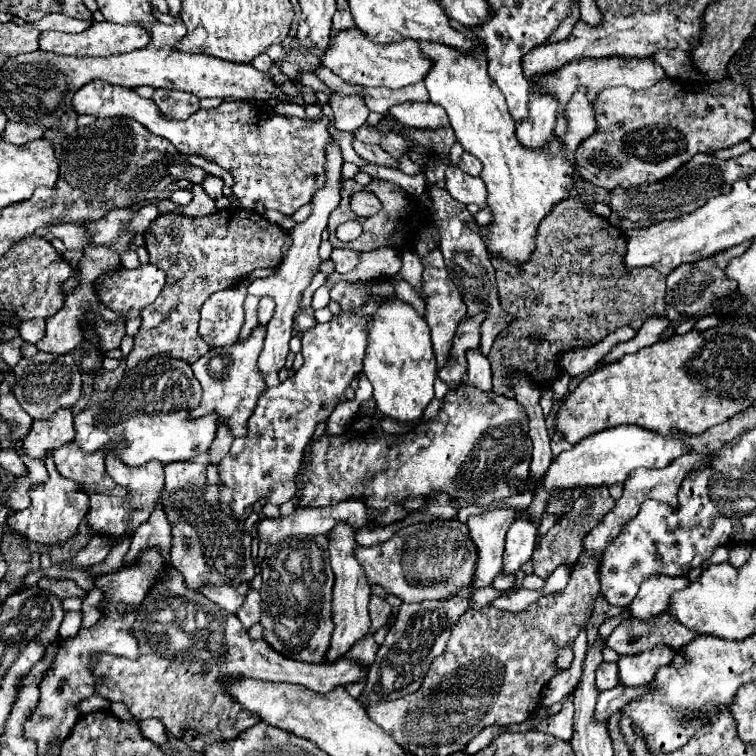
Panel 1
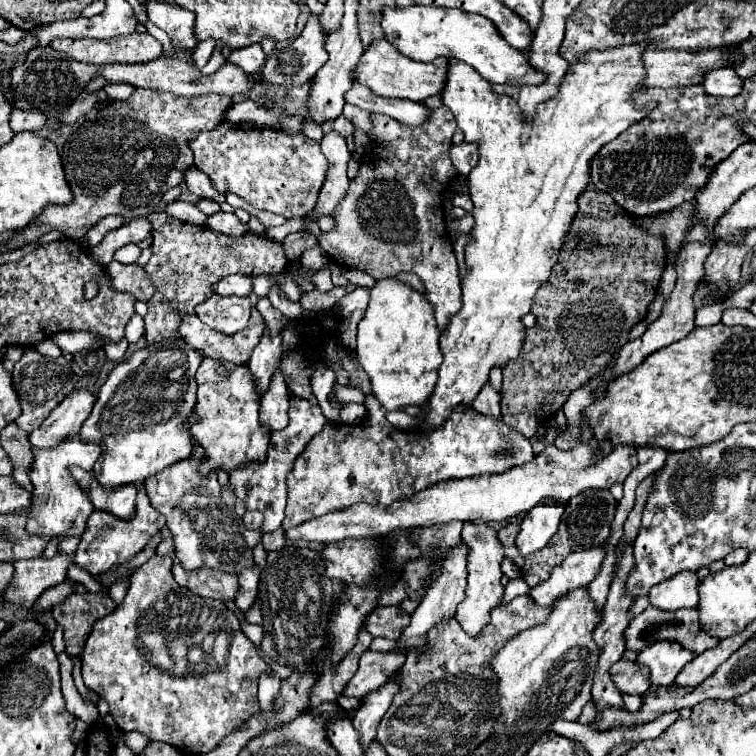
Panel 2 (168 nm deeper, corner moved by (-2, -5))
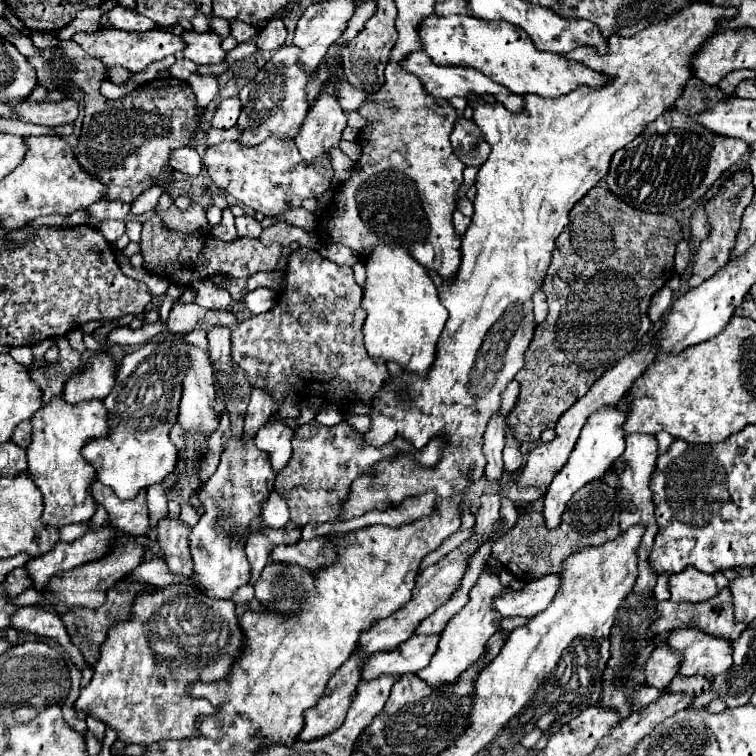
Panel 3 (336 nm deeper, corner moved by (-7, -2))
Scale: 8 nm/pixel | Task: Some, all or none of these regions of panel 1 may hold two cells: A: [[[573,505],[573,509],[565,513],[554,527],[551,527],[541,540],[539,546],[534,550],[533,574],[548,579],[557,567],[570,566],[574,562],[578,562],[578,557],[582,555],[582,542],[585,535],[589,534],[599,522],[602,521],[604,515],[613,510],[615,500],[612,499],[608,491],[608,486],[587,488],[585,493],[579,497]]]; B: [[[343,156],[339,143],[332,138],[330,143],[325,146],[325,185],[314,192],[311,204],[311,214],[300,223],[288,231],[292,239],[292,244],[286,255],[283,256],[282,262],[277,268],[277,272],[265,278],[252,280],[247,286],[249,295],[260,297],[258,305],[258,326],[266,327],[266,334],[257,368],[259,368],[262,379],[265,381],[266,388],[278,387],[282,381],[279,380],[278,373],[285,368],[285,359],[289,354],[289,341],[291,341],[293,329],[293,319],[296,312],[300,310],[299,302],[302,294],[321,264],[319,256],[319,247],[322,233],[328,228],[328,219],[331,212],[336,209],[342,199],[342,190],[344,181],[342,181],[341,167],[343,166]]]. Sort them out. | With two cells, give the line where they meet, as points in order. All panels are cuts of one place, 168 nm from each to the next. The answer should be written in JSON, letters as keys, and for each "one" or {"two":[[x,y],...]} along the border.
{"A":"one","B":{"two":[[260,297],[266,295],[274,302],[272,317],[266,326]]}}

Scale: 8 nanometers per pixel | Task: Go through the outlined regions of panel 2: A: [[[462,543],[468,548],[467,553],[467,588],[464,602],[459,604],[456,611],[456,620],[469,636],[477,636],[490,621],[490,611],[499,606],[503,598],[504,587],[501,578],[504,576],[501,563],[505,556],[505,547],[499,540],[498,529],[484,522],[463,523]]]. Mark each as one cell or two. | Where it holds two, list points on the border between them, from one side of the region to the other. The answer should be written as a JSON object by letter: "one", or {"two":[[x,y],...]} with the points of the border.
{"A":"one"}

